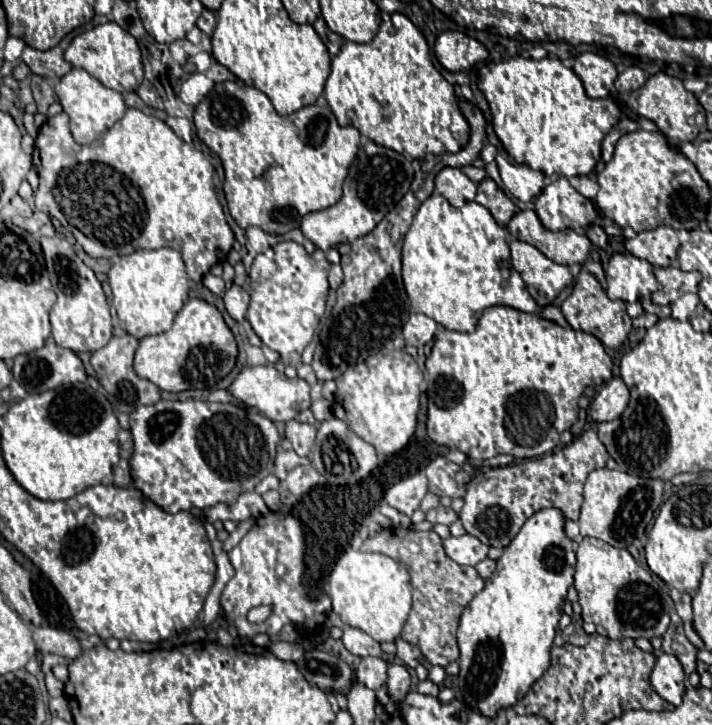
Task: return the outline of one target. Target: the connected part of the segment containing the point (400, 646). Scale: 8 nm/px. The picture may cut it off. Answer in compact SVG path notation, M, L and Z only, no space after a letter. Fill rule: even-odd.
M395 639L395 645L397 645L397 653L395 653L395 655L397 655L407 667L417 667L417 665L421 663L423 655L421 655L421 651L419 651L415 645L411 645L411 643L403 641L403 639Z

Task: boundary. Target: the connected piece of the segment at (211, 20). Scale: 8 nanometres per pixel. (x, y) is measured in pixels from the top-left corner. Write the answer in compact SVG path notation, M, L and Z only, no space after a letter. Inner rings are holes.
M205 9L205 11L201 13L201 17L197 19L197 27L199 27L203 33L211 35L213 29L215 29L215 15L213 15L209 9Z

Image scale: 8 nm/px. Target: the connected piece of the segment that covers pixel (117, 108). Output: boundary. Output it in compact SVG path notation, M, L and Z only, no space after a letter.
M71 69L65 77L61 77L59 85L55 87L55 93L59 97L59 103L63 105L63 111L69 115L71 135L81 145L87 145L97 137L101 137L109 127L121 121L127 111L121 93L105 87L95 77L91 77L85 69Z

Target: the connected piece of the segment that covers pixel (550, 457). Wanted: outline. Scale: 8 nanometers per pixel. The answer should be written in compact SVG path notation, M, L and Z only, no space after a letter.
M593 429L583 431L563 449L514 464L484 468L471 479L459 519L465 531L489 547L507 547L521 525L539 509L559 507L567 519L577 521L583 503L583 483L589 471L605 467L609 453Z

